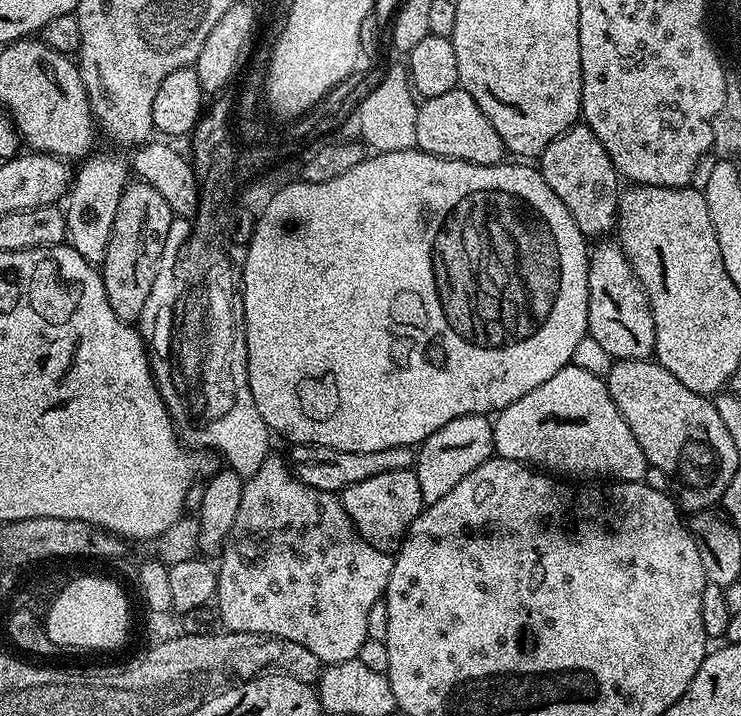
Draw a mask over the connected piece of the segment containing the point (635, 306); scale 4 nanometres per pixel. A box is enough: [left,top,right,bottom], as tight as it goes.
[588,238,654,361]

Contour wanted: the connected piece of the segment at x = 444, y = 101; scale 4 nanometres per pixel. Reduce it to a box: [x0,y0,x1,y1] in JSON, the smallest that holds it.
[416,86,506,164]

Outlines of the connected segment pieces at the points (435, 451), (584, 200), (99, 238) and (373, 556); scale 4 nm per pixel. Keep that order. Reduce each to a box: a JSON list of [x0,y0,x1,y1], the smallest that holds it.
[[414,414,496,505],[538,126,622,238],[63,155,130,266],[214,454,393,666]]

